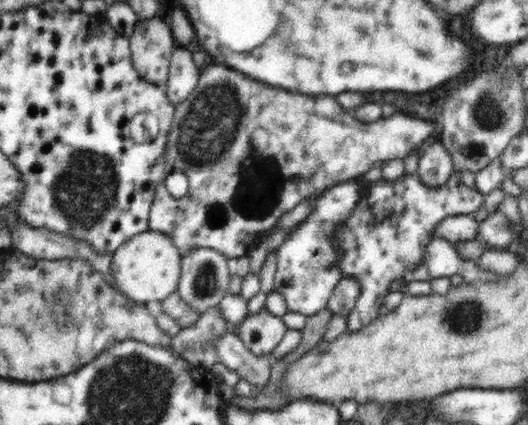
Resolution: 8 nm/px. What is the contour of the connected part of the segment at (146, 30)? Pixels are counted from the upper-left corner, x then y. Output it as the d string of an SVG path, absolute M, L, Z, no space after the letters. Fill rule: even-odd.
M163 17L139 19L129 38L131 61L140 78L164 87L177 44Z

